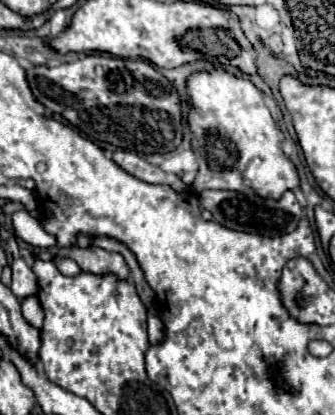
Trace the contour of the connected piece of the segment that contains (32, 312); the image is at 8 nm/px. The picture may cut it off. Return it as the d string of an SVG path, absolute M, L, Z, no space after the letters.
M27 297L21 303L21 307L23 307L23 317L29 321L29 325L33 325L35 329L41 329L41 325L43 325L43 309L41 309L37 297Z

